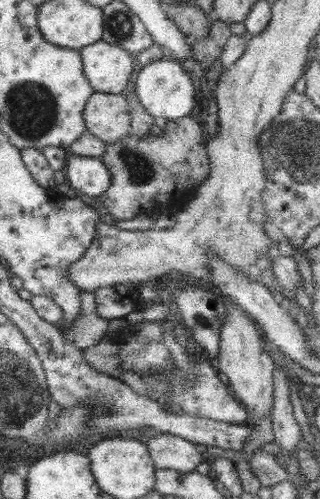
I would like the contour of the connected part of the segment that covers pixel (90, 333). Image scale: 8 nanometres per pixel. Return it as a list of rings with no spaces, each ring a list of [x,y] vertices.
[[[84,289],[82,299],[82,311],[71,331],[68,331],[68,336],[69,341],[85,350],[96,343],[100,343],[105,338],[108,319],[104,319],[97,313],[95,291]]]

